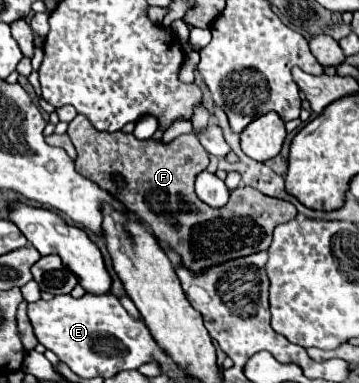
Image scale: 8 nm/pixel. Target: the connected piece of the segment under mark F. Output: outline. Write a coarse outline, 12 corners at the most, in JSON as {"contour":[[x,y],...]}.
{"contour":[[69,123],[75,169],[189,271],[267,251],[297,215],[253,187],[223,209],[193,183],[209,157]]}

